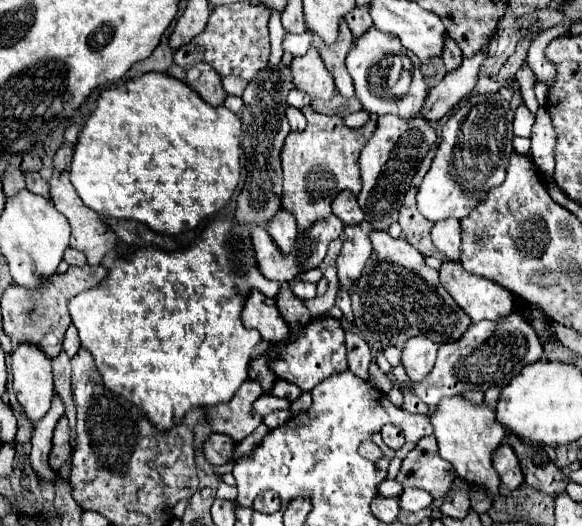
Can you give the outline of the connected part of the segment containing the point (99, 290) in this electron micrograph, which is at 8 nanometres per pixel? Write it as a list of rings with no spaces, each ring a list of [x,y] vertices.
[[[216,218],[200,238],[178,252],[138,248],[128,258],[116,258],[108,278],[100,286],[74,296],[68,310],[82,346],[96,362],[106,390],[140,408],[158,432],[166,432],[194,406],[214,406],[232,400],[240,384],[248,378],[248,366],[262,336],[256,330],[242,328],[240,308],[246,284],[260,284],[260,292],[270,298],[276,298],[280,292],[280,284],[266,280],[256,268],[250,226]]]

